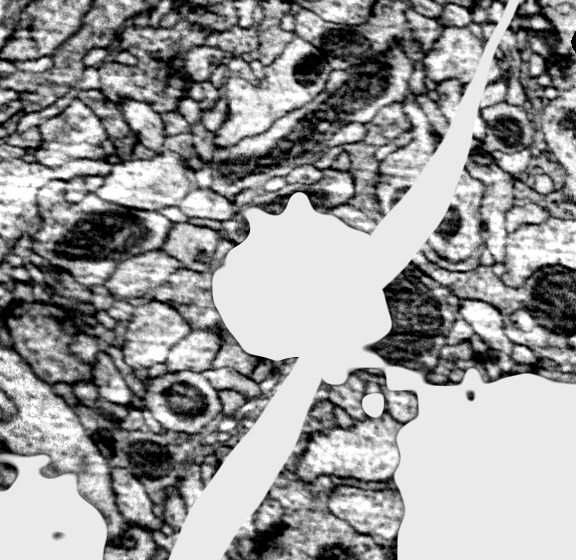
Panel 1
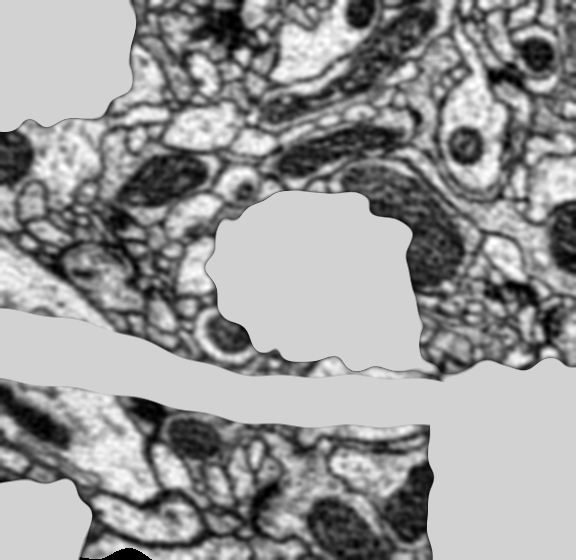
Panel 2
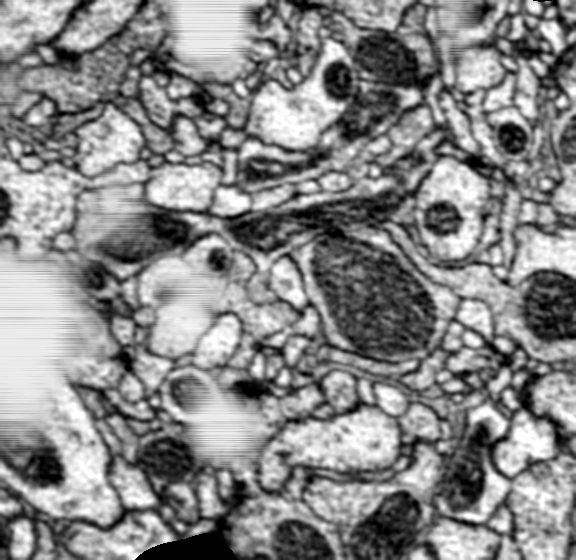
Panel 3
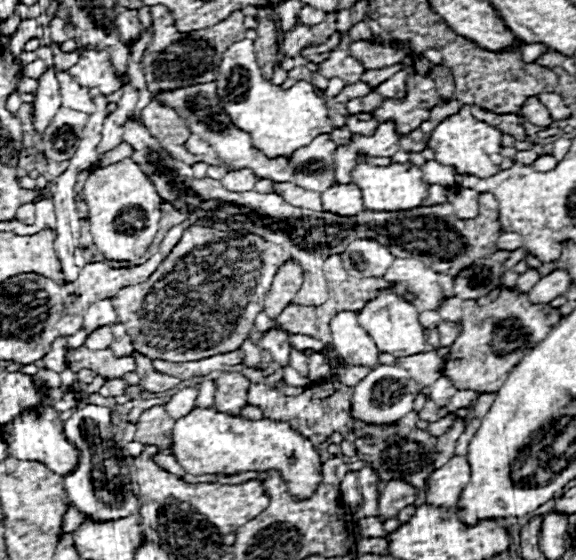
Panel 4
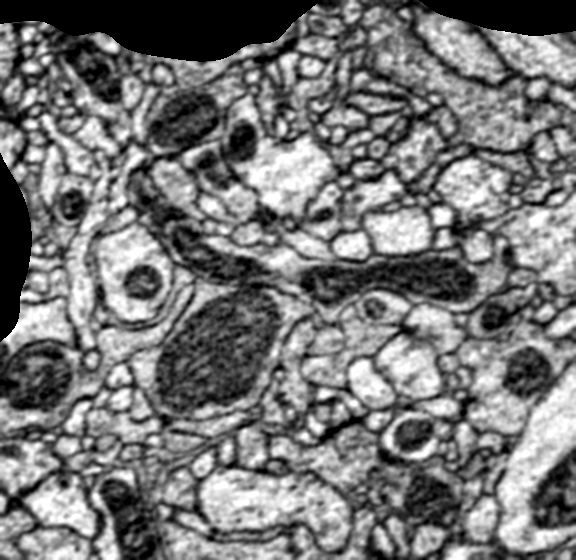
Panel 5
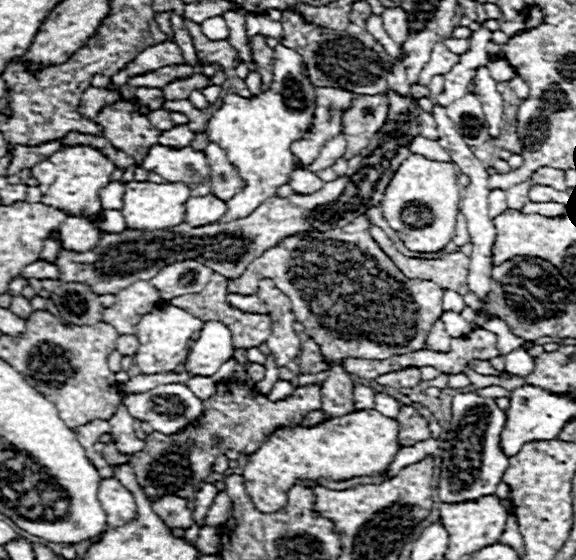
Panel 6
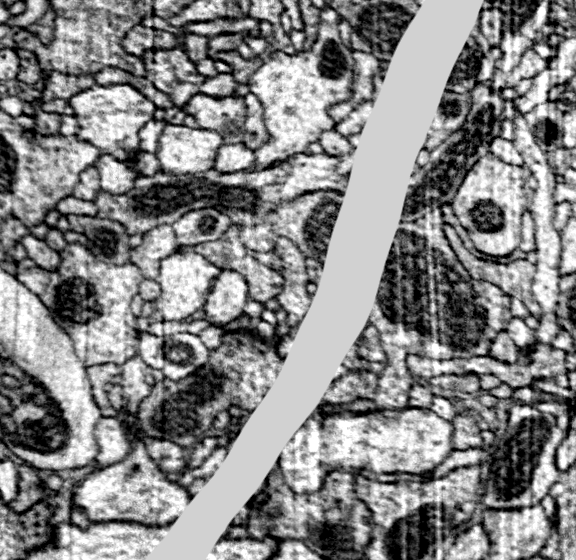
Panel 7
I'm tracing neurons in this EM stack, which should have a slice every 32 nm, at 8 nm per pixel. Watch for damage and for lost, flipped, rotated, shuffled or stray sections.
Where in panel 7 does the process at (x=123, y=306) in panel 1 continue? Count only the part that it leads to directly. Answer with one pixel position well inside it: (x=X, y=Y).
(x=150, y=291)

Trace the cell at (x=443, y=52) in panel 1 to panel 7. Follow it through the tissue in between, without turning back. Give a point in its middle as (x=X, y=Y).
(x=530, y=66)

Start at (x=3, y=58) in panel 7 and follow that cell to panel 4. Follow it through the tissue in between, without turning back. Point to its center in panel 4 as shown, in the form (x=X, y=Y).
(x=557, y=110)

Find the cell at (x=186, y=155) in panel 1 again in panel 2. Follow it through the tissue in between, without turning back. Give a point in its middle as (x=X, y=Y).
(x=234, y=90)

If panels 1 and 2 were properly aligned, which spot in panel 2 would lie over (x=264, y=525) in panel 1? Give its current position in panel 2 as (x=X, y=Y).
(x=263, y=485)

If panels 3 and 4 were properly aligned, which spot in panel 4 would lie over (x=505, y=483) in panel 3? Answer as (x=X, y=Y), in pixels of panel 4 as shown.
(x=70, y=483)

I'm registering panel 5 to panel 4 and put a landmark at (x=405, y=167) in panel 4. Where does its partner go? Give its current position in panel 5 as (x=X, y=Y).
(x=415, y=211)

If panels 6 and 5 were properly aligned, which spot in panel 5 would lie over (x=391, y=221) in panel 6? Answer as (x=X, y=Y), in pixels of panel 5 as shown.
(x=166, y=286)

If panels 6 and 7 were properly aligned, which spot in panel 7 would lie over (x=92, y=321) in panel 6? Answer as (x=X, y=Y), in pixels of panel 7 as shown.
(x=119, y=262)

